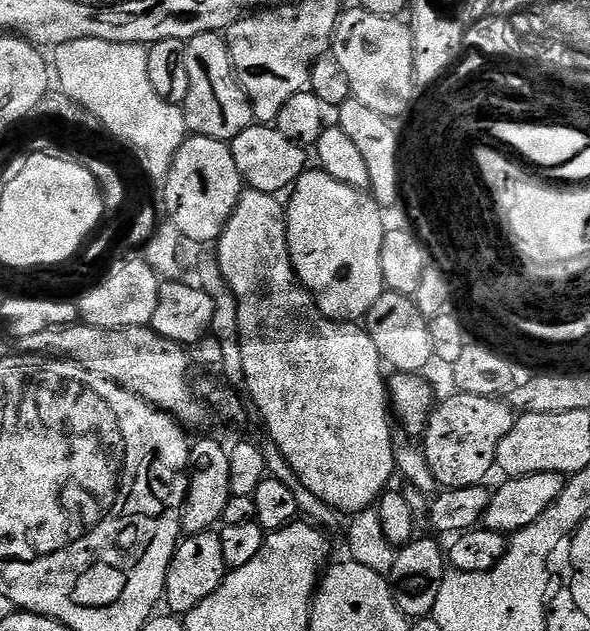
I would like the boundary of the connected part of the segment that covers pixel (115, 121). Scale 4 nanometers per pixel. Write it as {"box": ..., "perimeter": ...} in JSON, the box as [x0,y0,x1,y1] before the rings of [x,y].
{"box":[51,39,187,175],"perimeter":[[[80,39],[67,41],[52,52],[51,63],[55,68],[55,79],[61,82],[60,90],[69,95],[91,114],[105,119],[109,127],[122,138],[129,139],[143,151],[153,175],[169,174],[171,165],[187,138],[184,110],[178,104],[163,101],[151,85],[151,76],[147,73],[148,50],[140,43],[112,43],[102,39]]]}

